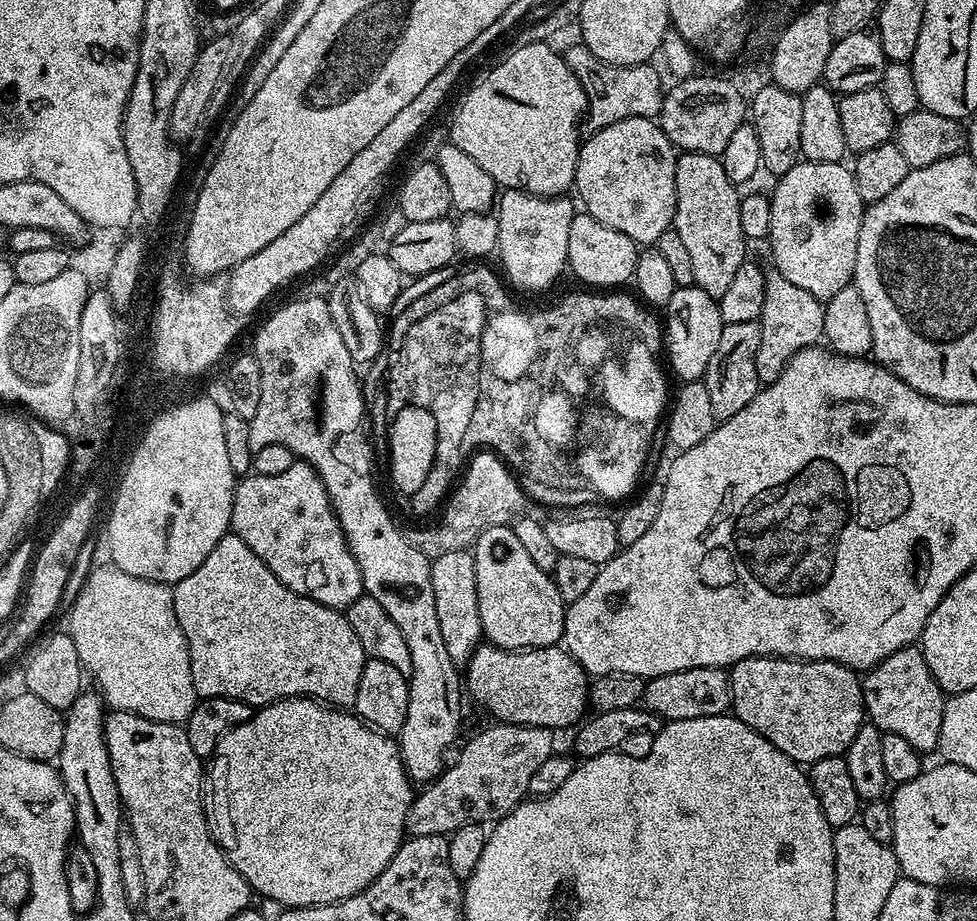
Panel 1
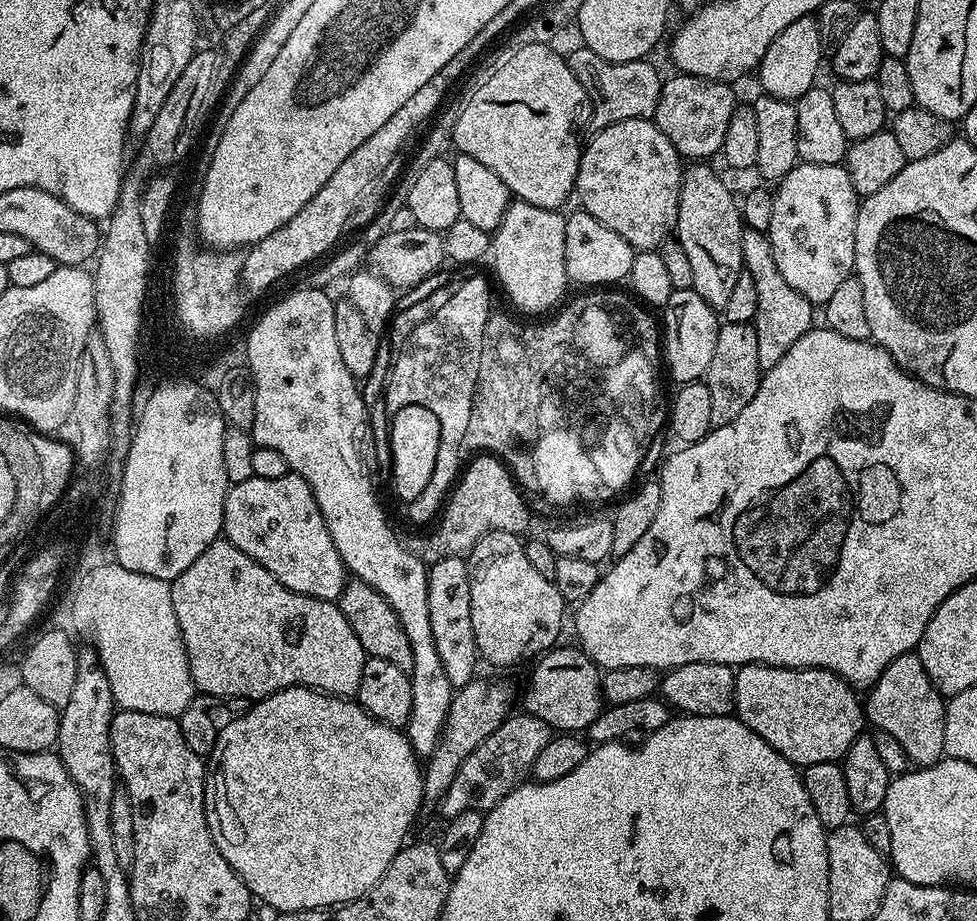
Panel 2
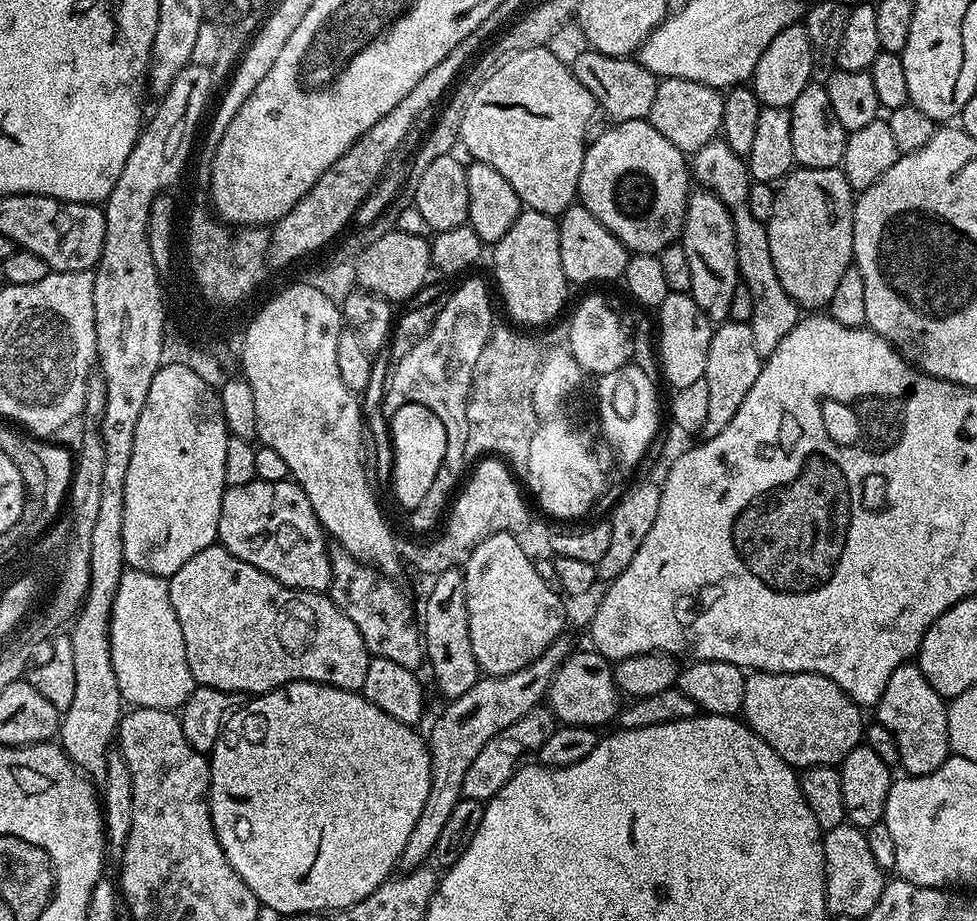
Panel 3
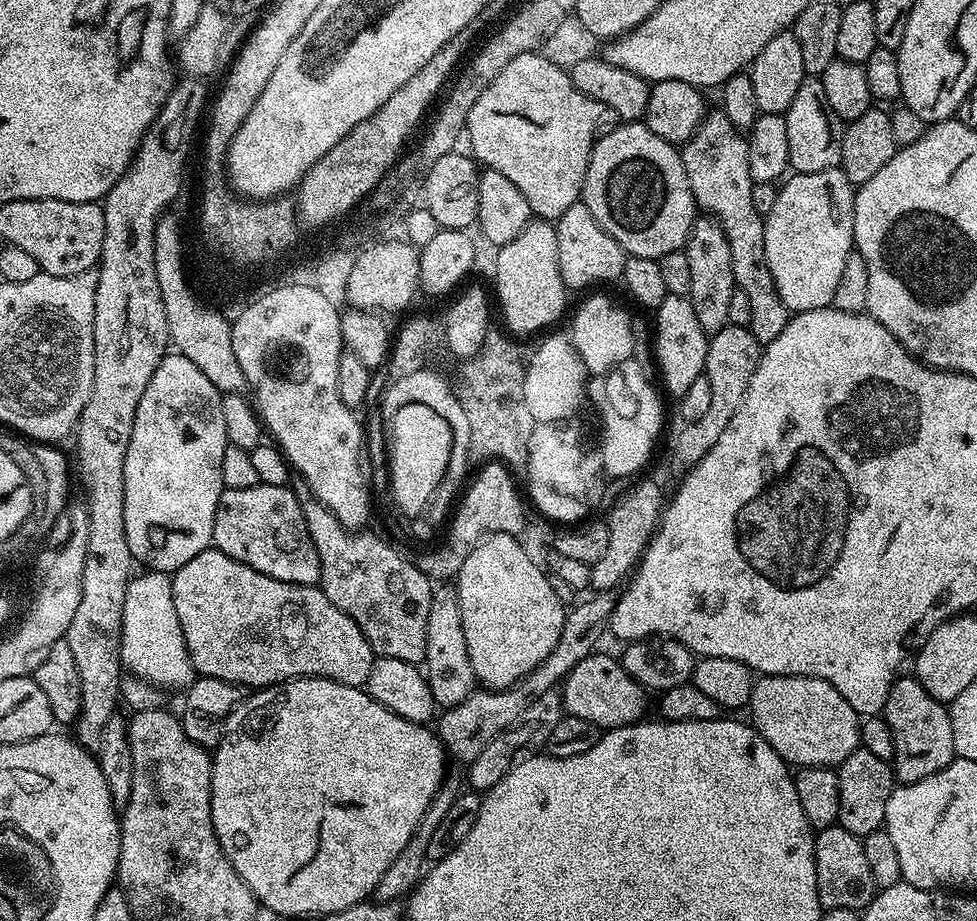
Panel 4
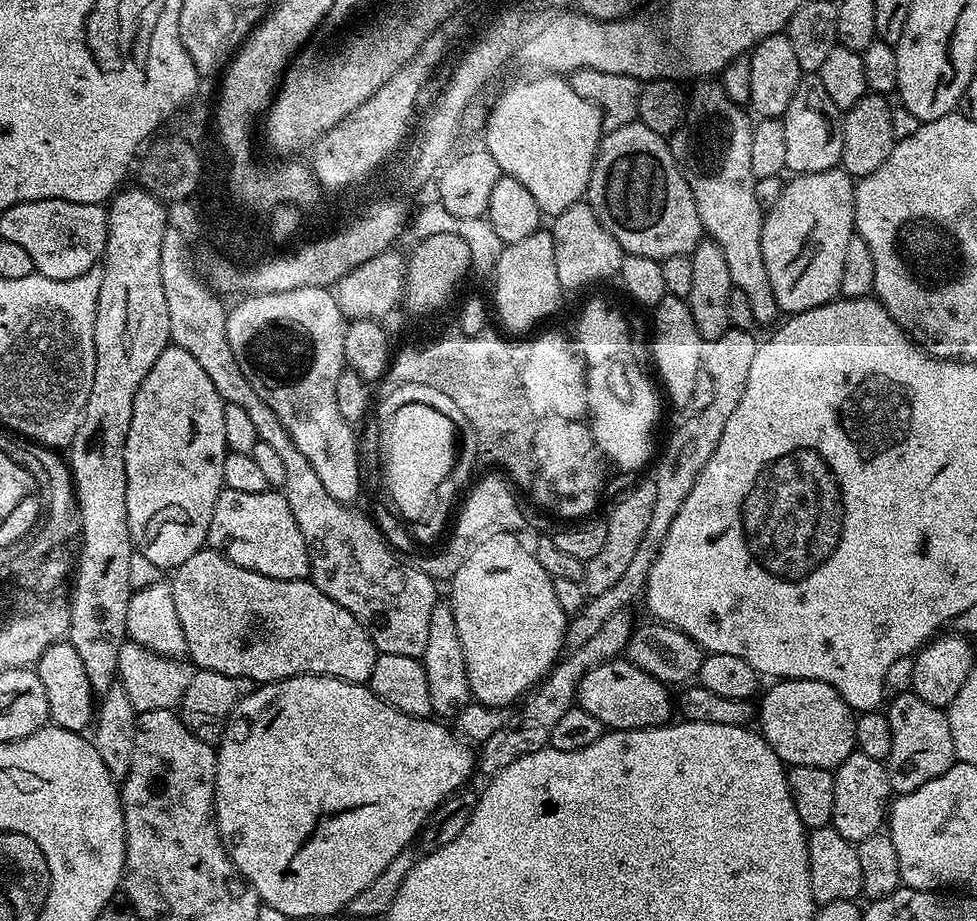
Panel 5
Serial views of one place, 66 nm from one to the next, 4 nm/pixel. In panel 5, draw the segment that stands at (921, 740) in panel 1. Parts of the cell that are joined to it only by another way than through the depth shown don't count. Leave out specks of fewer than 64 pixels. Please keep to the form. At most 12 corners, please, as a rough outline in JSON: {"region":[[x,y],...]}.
{"region":[[911,690],[887,701],[893,793],[957,763],[945,709]]}

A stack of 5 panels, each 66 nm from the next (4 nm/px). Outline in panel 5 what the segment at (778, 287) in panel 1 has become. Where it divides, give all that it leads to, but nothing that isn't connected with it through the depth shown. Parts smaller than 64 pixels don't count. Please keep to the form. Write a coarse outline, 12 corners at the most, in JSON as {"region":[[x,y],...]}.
{"region":[[719,82],[690,92],[670,137],[707,239],[757,325],[781,311],[749,113]]}

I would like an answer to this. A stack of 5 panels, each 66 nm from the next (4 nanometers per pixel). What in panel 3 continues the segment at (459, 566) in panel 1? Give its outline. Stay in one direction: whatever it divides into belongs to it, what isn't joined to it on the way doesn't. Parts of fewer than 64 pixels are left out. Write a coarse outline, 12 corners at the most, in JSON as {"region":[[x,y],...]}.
{"region":[[460,568],[431,581],[422,608],[427,667],[445,701],[482,673],[470,646]]}

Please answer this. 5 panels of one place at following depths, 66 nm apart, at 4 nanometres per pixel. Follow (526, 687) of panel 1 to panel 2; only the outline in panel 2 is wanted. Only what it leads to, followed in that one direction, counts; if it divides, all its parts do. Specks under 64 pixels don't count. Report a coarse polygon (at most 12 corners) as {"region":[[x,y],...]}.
{"region":[[557,646],[532,666],[523,711],[580,734],[604,711],[602,669]]}

